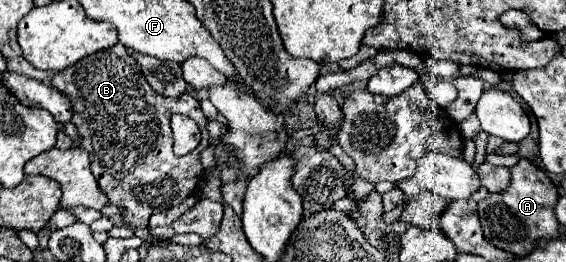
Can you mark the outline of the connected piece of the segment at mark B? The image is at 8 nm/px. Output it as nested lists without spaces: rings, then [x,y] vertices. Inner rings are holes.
[[[119,42],[107,50],[89,54],[83,60],[79,60],[77,64],[57,72],[51,86],[71,98],[71,102],[73,102],[73,120],[71,122],[77,126],[77,130],[83,138],[79,146],[83,146],[91,154],[91,170],[99,182],[99,188],[107,194],[109,204],[123,208],[121,218],[125,220],[125,224],[129,224],[131,228],[145,228],[149,224],[151,214],[163,212],[171,206],[177,206],[187,196],[191,196],[195,192],[195,188],[203,176],[199,152],[209,146],[209,132],[207,132],[209,120],[203,116],[199,100],[195,100],[191,94],[183,94],[181,98],[165,98],[165,96],[157,94],[145,80],[133,54]],[[171,114],[185,114],[199,124],[201,142],[195,150],[197,154],[187,154],[181,158],[173,154],[173,144],[171,144],[173,138],[171,138],[171,126],[169,126]]]

